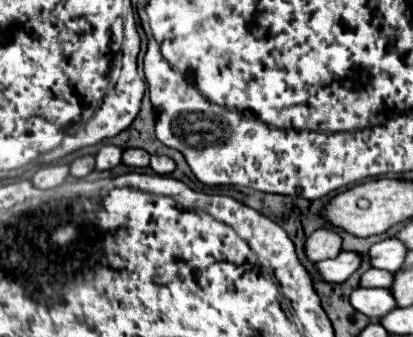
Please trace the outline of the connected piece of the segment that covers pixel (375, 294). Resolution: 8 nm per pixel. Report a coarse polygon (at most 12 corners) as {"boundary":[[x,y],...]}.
{"boundary":[[357,288],[349,302],[377,320],[397,308],[387,288]]}

